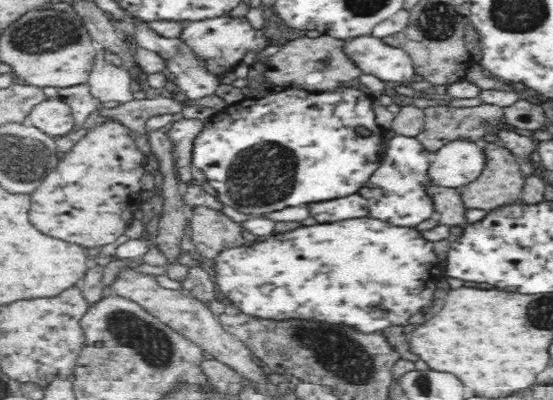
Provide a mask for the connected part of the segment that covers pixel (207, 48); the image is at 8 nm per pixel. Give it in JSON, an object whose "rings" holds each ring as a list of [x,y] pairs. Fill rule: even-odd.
{"rings":[[[220,17],[220,19],[206,19],[198,23],[190,23],[180,37],[186,44],[198,49],[197,53],[202,58],[208,59],[208,68],[215,75],[225,76],[232,72],[241,62],[242,57],[252,49],[264,49],[266,41],[260,31],[254,31],[246,19],[232,19],[232,17]]]}

